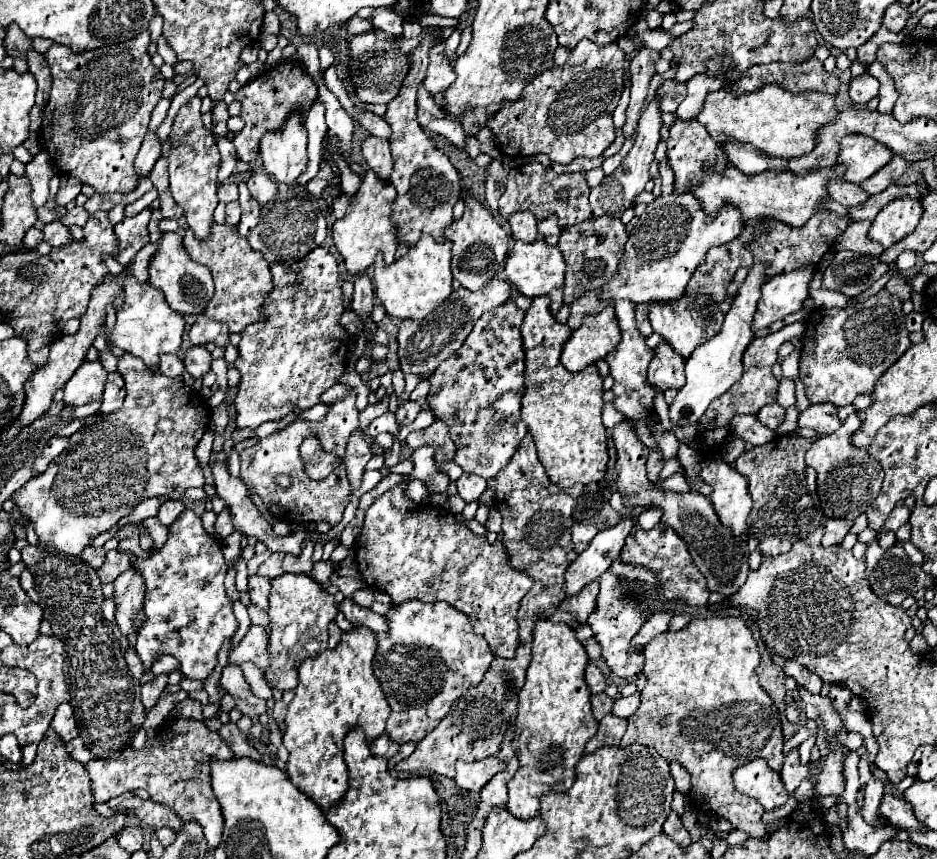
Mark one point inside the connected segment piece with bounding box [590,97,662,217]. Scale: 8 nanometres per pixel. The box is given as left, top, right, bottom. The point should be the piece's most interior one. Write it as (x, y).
(616, 192)

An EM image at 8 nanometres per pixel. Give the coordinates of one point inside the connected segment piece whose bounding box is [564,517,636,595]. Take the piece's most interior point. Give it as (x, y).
(606, 546)

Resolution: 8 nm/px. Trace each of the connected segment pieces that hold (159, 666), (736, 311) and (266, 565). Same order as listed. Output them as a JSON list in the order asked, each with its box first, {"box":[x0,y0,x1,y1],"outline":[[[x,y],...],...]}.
[{"box":[150,655,180,675],"outline":[[[160,655],[154,663],[152,663],[152,669],[150,669],[154,675],[158,673],[170,673],[170,671],[180,671],[180,663],[172,657],[172,655]]]},{"box":[670,261,766,427],"outline":[[[758,261],[750,267],[748,277],[744,279],[744,283],[740,285],[730,311],[724,315],[724,325],[722,329],[706,343],[698,345],[694,349],[694,353],[690,355],[690,359],[686,361],[686,385],[678,391],[676,399],[670,405],[670,423],[684,427],[684,425],[694,425],[704,411],[708,409],[708,405],[718,399],[722,393],[726,393],[740,377],[742,377],[742,355],[746,351],[746,347],[750,345],[750,341],[754,339],[752,333],[752,317],[756,313],[756,305],[758,299],[762,295],[762,285],[766,281],[766,263]]]},{"box":[258,553,284,577],"outline":[[[272,553],[268,561],[264,561],[258,569],[258,575],[266,575],[266,577],[280,577],[284,571],[282,571],[282,559],[284,555],[282,553]]]}]

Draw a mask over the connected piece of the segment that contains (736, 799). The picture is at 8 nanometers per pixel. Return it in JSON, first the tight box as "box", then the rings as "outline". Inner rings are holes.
{"box":[620,617,784,839],"outline":[[[742,617],[692,619],[680,631],[664,631],[656,635],[644,647],[644,657],[646,663],[642,673],[646,675],[648,685],[642,691],[638,711],[628,717],[628,729],[620,747],[640,743],[656,749],[666,761],[680,763],[692,775],[690,797],[694,803],[708,803],[712,813],[728,819],[738,831],[744,831],[754,839],[764,839],[766,827],[762,823],[762,805],[744,793],[738,793],[730,779],[738,765],[754,757],[764,757],[774,771],[780,771],[784,761],[780,719],[778,713],[772,711],[772,699],[758,683],[756,667],[760,663],[760,651],[746,621]],[[660,719],[666,719],[666,723],[660,725]]]}

